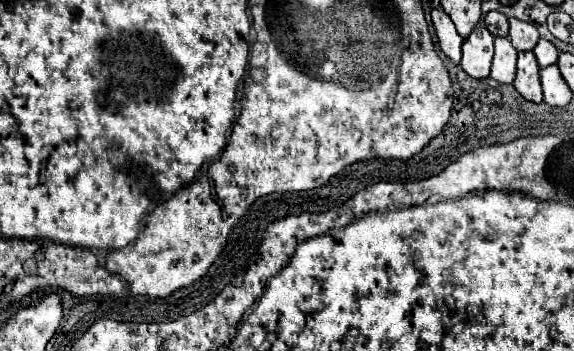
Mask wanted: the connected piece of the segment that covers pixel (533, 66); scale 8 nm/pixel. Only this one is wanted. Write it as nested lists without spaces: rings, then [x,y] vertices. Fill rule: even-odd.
[[[519,52],[517,60],[517,78],[513,86],[517,92],[531,102],[543,102],[543,92],[541,92],[541,82],[539,82],[539,64],[535,60],[533,52]]]

